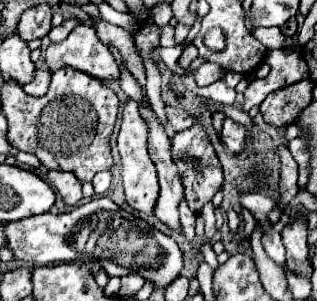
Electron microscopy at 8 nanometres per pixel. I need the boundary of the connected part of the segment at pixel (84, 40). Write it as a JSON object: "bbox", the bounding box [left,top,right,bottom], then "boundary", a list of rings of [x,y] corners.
{"bbox":[45,25,121,81],"boundary":[[[77,25],[69,37],[61,43],[51,43],[45,51],[47,67],[57,71],[61,67],[73,67],[93,75],[101,81],[119,81],[121,71],[115,63],[109,47],[105,47],[91,25]]]}

